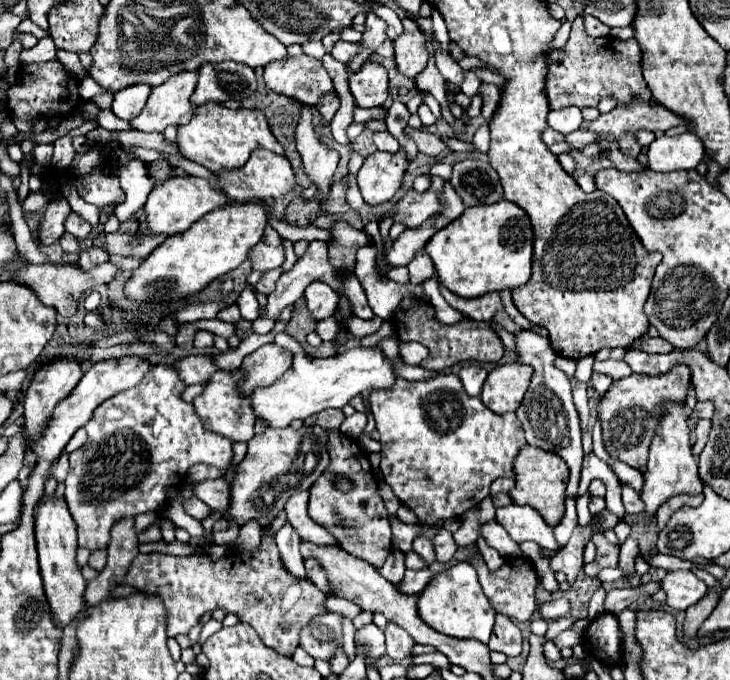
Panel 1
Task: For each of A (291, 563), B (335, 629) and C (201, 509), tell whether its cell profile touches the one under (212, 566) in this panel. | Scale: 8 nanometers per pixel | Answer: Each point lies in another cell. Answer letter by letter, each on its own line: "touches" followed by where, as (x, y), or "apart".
A: touches (282, 561)
B: touches (307, 624)
C: apart

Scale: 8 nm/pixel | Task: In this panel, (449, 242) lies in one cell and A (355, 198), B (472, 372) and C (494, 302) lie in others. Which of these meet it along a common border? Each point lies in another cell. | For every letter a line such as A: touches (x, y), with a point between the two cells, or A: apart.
A: apart
B: apart
C: touches (463, 296)

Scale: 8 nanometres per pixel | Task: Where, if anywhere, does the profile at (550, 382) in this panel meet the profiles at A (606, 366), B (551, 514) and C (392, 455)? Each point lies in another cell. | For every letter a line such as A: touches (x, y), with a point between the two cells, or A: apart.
A: apart
B: touches (560, 458)
C: touches (521, 427)

